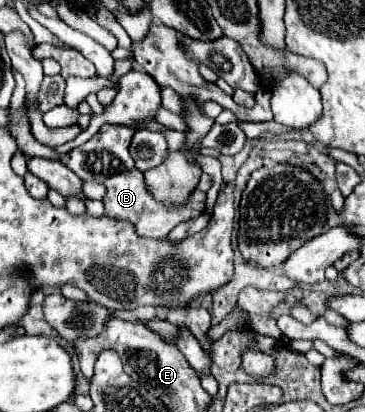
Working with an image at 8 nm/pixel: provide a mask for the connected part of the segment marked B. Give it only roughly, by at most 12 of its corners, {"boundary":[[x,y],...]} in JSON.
{"boundary":[[102,125],[62,155],[82,181],[106,185],[109,218],[142,237],[166,237],[204,211],[156,201],[128,153],[134,131]]}

